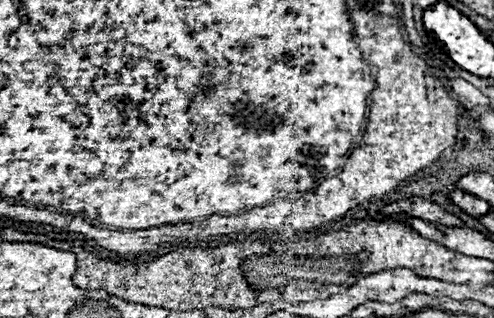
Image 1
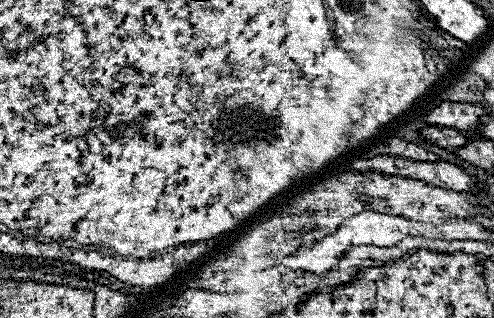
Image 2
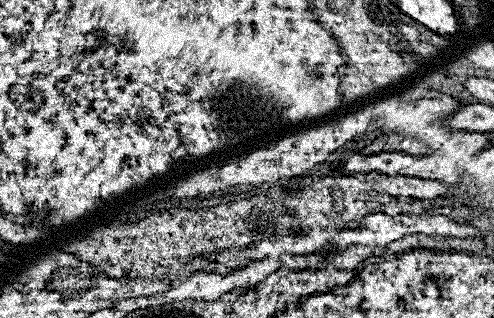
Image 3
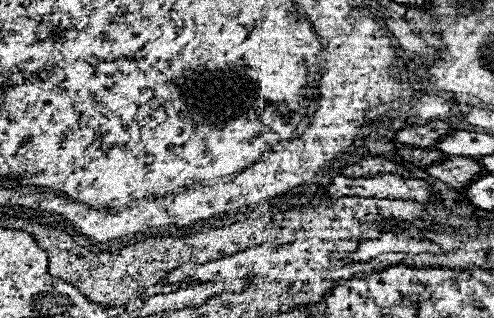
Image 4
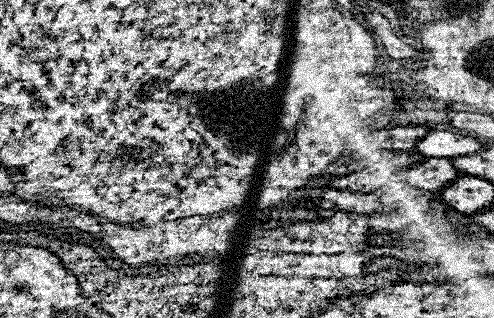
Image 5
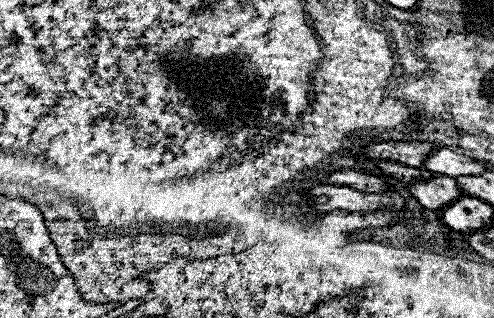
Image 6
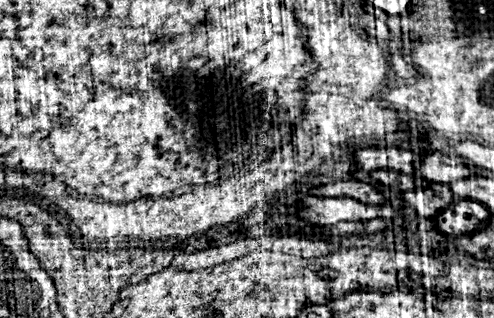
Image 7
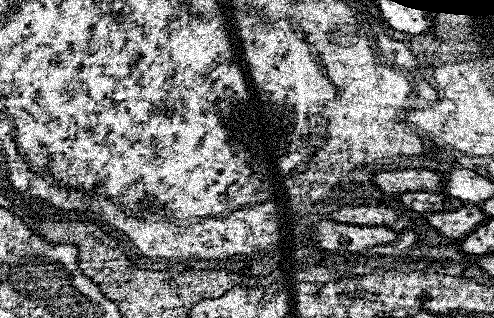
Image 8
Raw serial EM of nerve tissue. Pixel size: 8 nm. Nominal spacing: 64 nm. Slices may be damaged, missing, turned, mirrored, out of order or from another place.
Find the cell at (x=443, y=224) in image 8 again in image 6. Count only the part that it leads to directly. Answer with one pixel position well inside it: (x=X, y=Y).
(x=436, y=194)

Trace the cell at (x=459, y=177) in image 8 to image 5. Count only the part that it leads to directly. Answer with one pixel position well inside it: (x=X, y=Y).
(x=438, y=145)

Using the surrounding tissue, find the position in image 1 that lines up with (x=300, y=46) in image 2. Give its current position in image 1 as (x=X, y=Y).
(x=312, y=38)

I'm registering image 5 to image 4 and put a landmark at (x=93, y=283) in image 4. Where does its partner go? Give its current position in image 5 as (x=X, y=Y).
(x=127, y=306)

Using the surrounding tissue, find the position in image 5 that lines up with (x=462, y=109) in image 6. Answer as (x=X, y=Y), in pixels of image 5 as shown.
(x=446, y=87)

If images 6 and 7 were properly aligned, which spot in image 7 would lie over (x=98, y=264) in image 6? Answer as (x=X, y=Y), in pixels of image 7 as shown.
(x=85, y=280)

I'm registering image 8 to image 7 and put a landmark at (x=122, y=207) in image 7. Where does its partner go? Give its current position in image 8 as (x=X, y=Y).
(x=184, y=230)

